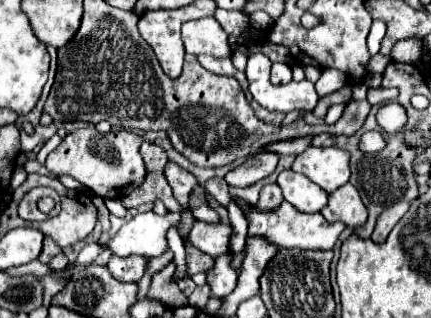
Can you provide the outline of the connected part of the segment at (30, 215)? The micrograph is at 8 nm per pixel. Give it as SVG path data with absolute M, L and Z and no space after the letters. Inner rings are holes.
M34 187L18 203L18 213L26 221L44 221L44 219L58 215L58 211L60 211L60 195L50 187ZM42 197L52 197L56 201L56 207L48 215L38 209L38 199L42 199Z

